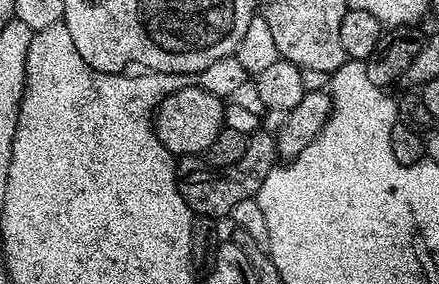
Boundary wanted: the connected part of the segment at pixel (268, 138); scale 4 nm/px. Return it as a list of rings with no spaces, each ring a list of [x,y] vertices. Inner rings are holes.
[[[259,130],[247,139],[244,158],[240,158],[240,162],[227,168],[211,168],[205,159],[198,156],[181,157],[176,164],[178,189],[184,202],[188,202],[191,212],[198,216],[226,218],[229,217],[232,206],[236,206],[236,202],[244,202],[257,197],[264,178],[268,178],[268,174],[275,168],[278,159],[277,139],[271,133]]]

